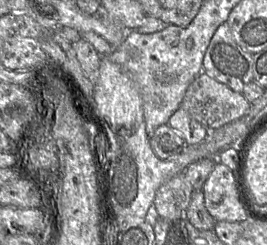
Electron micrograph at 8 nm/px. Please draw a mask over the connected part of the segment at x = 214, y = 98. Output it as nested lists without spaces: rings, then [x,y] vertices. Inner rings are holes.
[[[200,73],[188,87],[181,106],[208,131],[213,131],[245,116],[251,103],[242,93]]]

